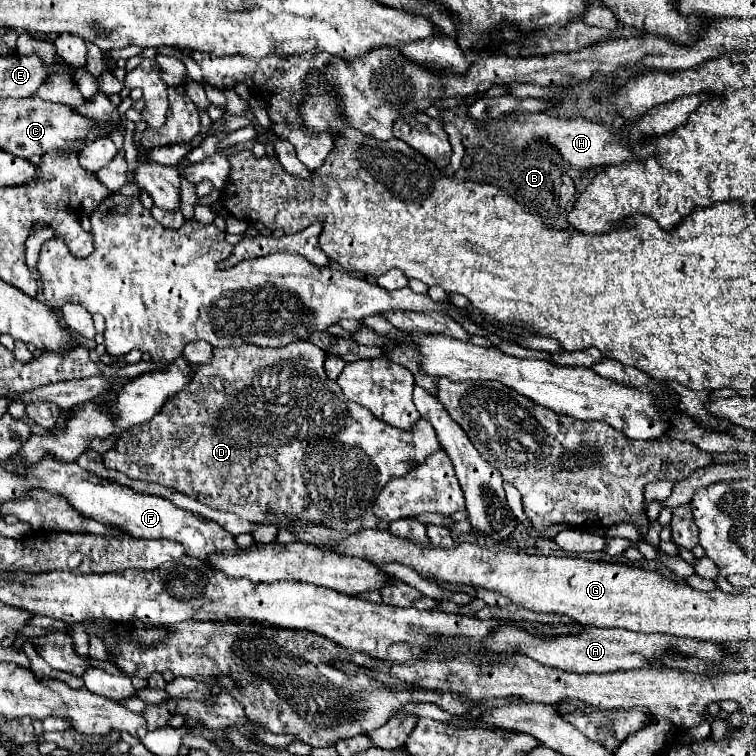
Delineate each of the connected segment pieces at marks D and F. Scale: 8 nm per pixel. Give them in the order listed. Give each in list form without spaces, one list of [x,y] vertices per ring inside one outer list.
[[[297,341],[287,347],[279,347],[279,349],[263,349],[263,347],[255,347],[255,345],[215,349],[211,361],[195,367],[193,381],[179,395],[171,397],[159,411],[159,415],[155,415],[155,419],[151,419],[139,427],[131,427],[131,431],[123,431],[119,435],[119,439],[115,441],[115,447],[111,447],[111,451],[107,451],[103,455],[103,463],[107,469],[117,469],[131,479],[143,479],[143,481],[153,481],[153,483],[159,483],[165,487],[173,487],[189,497],[199,499],[201,503],[205,503],[213,509],[231,511],[239,517],[245,517],[245,519],[257,521],[257,523],[259,523],[259,519],[263,519],[261,513],[271,509],[281,515],[297,515],[297,517],[305,515],[307,519],[313,519],[317,523],[323,523],[327,527],[347,531],[347,533],[359,531],[361,525],[373,527],[373,501],[379,495],[379,491],[391,479],[407,475],[411,469],[415,469],[413,465],[423,463],[429,455],[433,455],[442,447],[438,443],[433,425],[424,418],[419,419],[411,429],[403,431],[403,429],[383,423],[381,419],[375,419],[375,415],[371,415],[371,411],[367,411],[365,407],[359,407],[359,403],[347,401],[343,391],[339,391],[337,381],[333,381],[325,375],[323,361],[325,361],[325,351],[309,341]]]
[[[49,455],[47,459],[41,459],[39,463],[31,465],[25,473],[27,473],[27,479],[31,485],[63,495],[83,515],[93,517],[105,525],[123,527],[123,531],[133,535],[133,537],[139,537],[139,539],[171,539],[171,541],[181,543],[185,547],[187,555],[201,557],[201,559],[207,559],[213,553],[233,555],[239,551],[235,535],[225,531],[219,523],[205,519],[199,513],[179,509],[161,497],[135,493],[127,485],[121,485],[117,481],[109,481],[109,479],[101,479],[89,471],[83,471],[77,463],[65,465],[65,463],[59,463],[57,459],[53,459]]]

